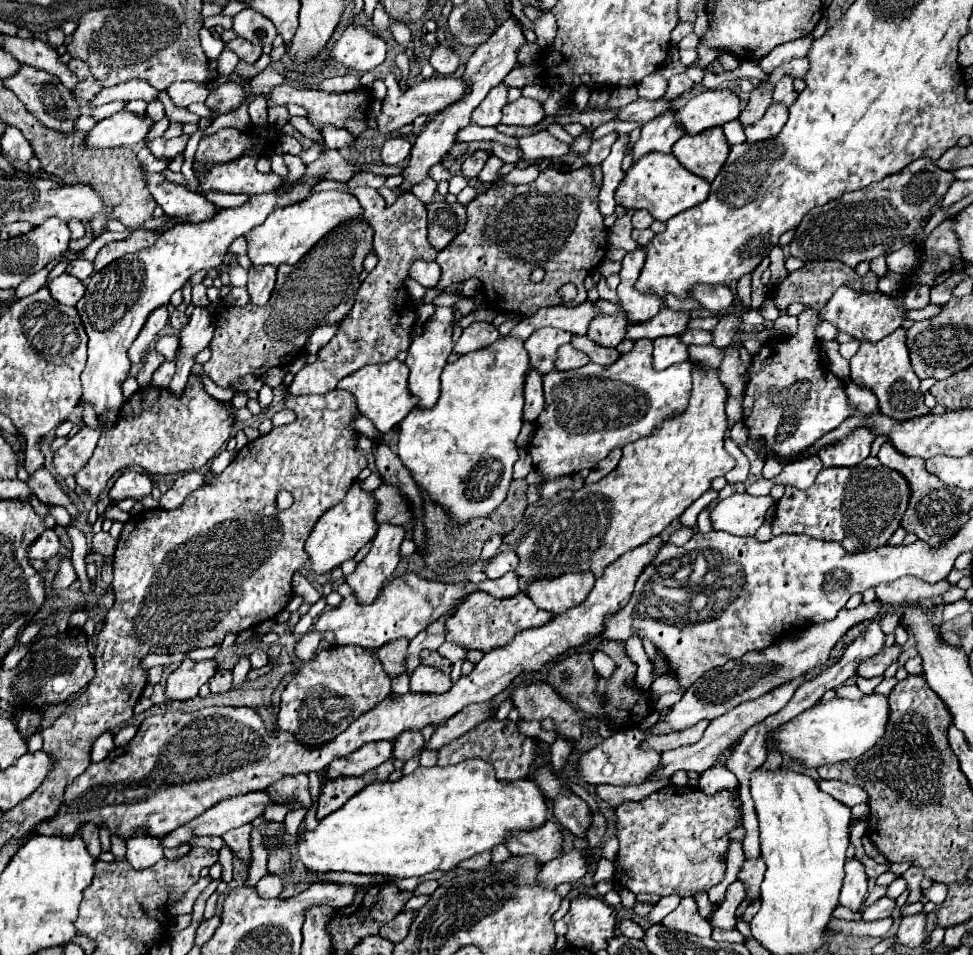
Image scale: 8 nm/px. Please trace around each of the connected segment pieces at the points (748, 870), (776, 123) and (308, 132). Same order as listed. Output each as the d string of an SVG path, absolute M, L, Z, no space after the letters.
M745 860L741 872L739 872L739 880L747 884L747 898L757 898L759 896L759 884L763 880L765 874L765 862L759 860Z
M785 104L769 106L765 116L759 122L755 122L751 126L745 126L745 136L747 136L749 144L761 142L761 140L771 140L781 132L781 128L787 122L787 108L783 108L783 106Z
M291 116L291 118L289 118L289 124L291 124L297 132L301 132L303 136L307 136L307 138L311 138L311 140L315 140L315 142L321 140L319 132L315 132L315 130L309 126L307 118L303 118L303 116Z

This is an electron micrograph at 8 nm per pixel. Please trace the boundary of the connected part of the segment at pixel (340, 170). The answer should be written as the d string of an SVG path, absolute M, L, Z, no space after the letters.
M327 150L325 156L308 164L305 176L323 176L339 182L347 182L355 174L355 166L349 164L337 150Z

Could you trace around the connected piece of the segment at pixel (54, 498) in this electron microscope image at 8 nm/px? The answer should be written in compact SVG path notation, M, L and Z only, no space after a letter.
M39 468L35 474L29 476L27 486L35 492L35 496L45 504L59 504L69 510L71 516L77 514L77 508L71 504L71 498L65 494L65 490L57 484L57 480L51 476L47 468Z

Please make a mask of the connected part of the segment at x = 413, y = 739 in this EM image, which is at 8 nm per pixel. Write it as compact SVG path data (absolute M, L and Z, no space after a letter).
M403 732L395 740L393 756L399 758L399 760L403 760L403 762L407 762L407 760L419 756L421 750L423 750L423 746L425 746L425 740L423 740L421 732Z

